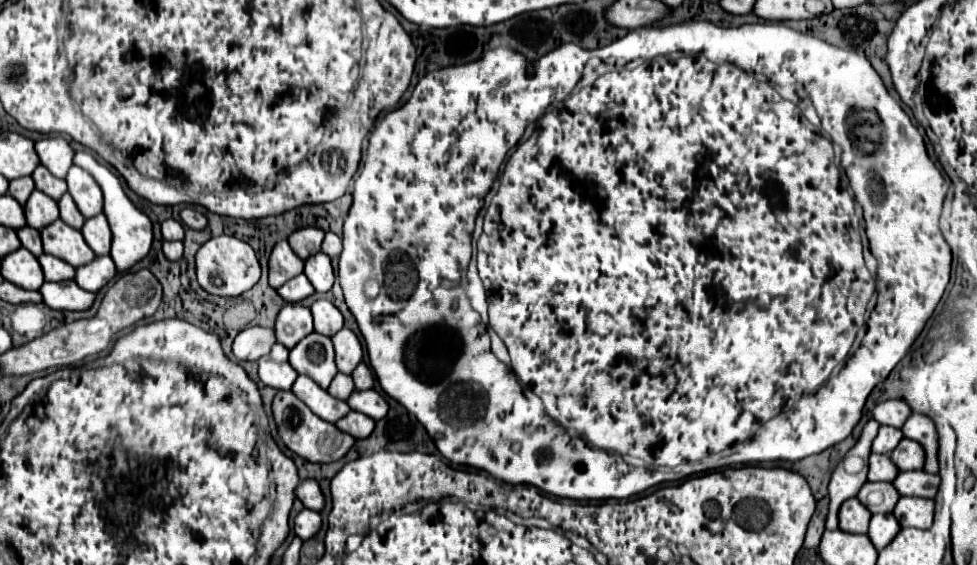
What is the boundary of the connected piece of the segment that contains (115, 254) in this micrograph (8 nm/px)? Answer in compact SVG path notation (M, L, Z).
M88 150L76 152L76 154L74 154L74 164L80 166L80 168L84 168L86 172L90 172L90 174L94 176L94 180L96 180L96 182L100 184L100 188L102 188L102 194L104 194L104 214L106 214L108 224L110 224L110 228L112 228L112 252L110 252L110 256L112 256L112 260L114 260L118 272L124 272L124 270L128 270L130 266L134 266L138 260L142 260L142 258L150 252L150 246L152 246L152 222L150 222L150 218L148 218L144 212L140 212L140 210L132 204L132 200L126 196L126 192L124 192L124 188L122 188L118 176L112 174L108 166L100 164L100 162L92 156L92 152L88 152Z

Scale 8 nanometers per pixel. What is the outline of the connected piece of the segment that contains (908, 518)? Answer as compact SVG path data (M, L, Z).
M902 496L894 508L894 516L902 528L928 530L934 520L934 500Z

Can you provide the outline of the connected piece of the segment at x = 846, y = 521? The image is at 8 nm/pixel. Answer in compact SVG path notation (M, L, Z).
M850 498L840 506L840 530L852 534L866 534L870 516L872 514L866 506L862 506L856 498Z

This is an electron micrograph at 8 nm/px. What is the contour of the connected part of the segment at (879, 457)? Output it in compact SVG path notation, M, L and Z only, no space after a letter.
M872 454L870 456L870 472L868 472L870 482L878 482L878 480L892 482L898 476L898 472L900 470L894 466L894 462L886 454Z

